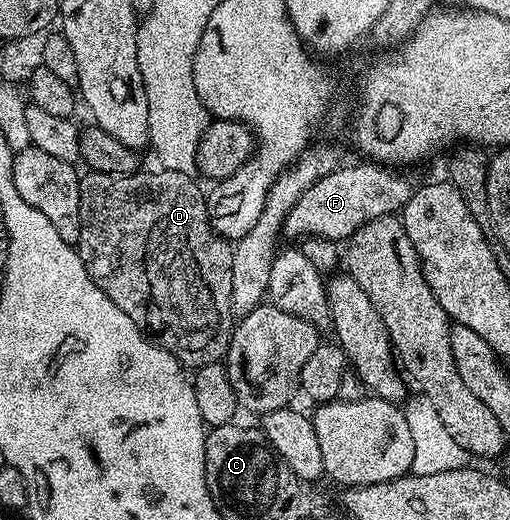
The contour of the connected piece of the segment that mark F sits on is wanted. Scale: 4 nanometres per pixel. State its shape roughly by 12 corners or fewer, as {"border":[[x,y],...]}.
{"border":[[344,164],[313,183],[282,236],[343,243],[415,192],[398,168]]}

